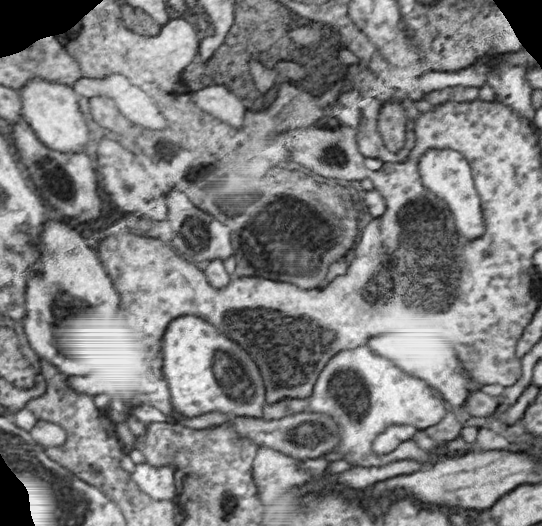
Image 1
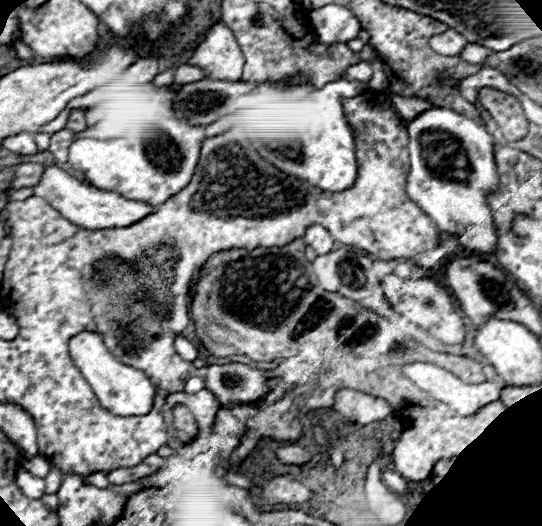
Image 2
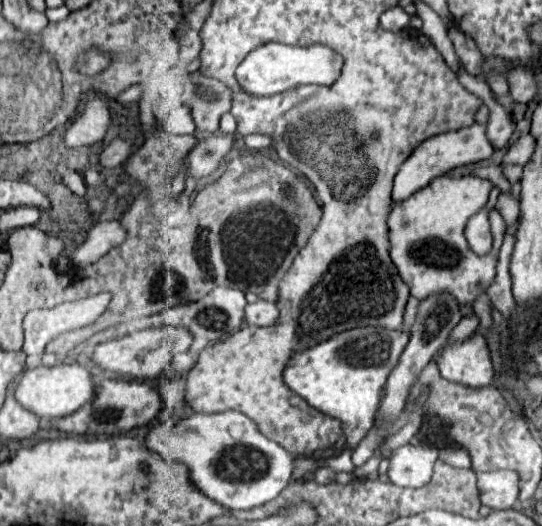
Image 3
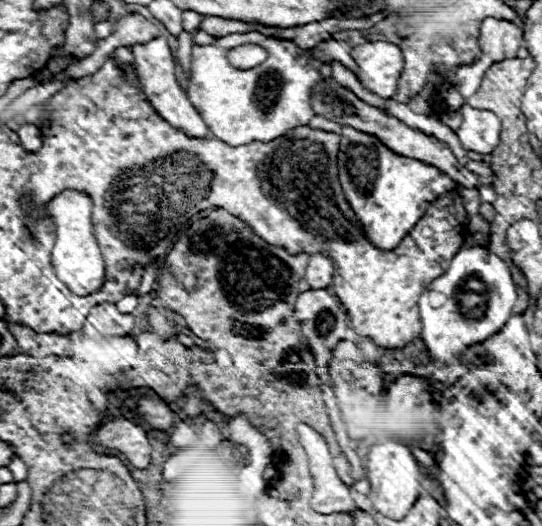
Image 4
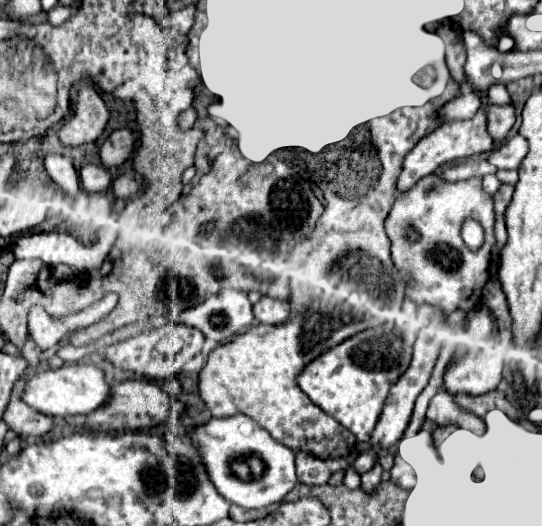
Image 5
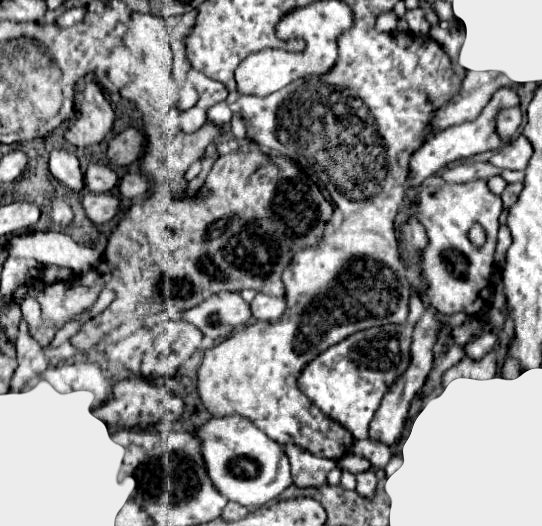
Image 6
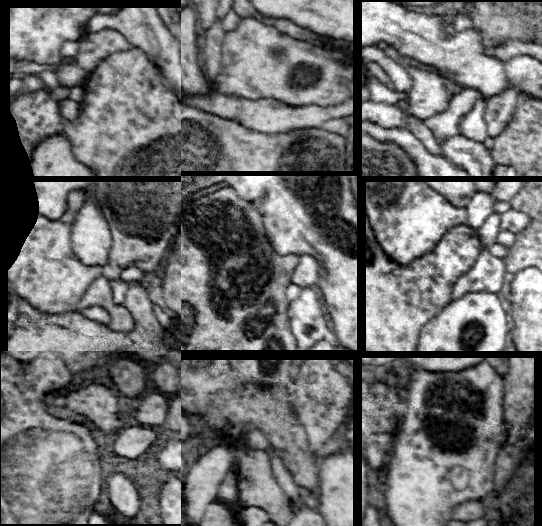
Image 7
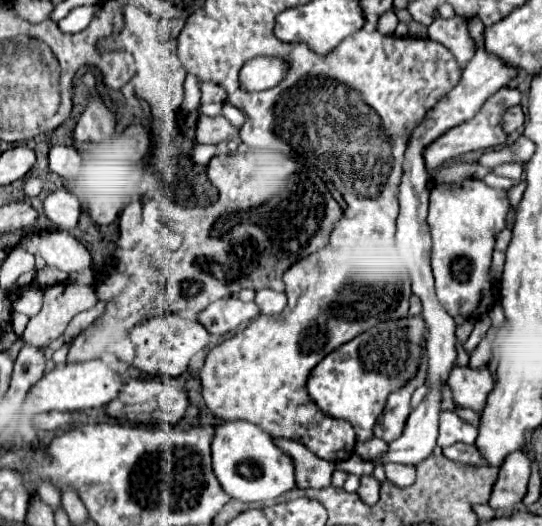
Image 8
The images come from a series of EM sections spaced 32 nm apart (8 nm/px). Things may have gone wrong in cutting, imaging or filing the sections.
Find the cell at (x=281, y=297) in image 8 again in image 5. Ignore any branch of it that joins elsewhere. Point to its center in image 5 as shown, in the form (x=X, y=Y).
(x=268, y=310)

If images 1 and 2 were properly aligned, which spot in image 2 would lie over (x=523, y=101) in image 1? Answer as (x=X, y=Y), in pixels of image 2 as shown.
(x=63, y=478)

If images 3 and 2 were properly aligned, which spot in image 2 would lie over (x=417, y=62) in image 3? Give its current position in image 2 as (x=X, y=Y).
(x=23, y=281)

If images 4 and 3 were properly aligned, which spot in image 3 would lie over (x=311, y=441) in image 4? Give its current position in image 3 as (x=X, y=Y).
(x=94, y=307)

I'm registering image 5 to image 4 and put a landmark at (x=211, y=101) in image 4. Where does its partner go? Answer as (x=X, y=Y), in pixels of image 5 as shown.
(x=427, y=198)

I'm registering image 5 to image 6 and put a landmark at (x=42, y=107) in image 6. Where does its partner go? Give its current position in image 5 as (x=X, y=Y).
(x=37, y=106)

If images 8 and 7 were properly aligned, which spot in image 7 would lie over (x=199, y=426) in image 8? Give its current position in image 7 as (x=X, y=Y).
(x=407, y=373)

